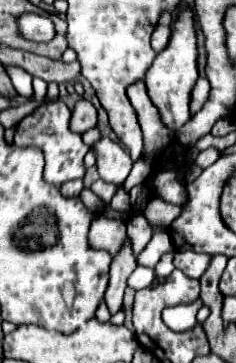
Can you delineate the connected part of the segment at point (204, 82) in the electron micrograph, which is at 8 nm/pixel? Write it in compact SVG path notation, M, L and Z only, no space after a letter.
M203 76L199 77L192 92L190 102L190 113L193 117L204 105L210 93L210 84L208 79Z

